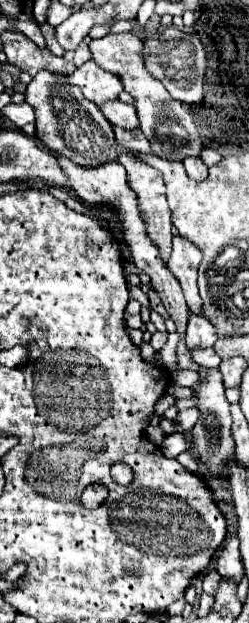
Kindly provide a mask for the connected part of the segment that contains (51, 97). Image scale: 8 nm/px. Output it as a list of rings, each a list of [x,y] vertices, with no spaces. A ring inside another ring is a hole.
[[[39,71],[27,85],[25,97],[37,115],[37,139],[41,139],[51,151],[57,151],[85,167],[117,161],[117,141],[111,123],[103,117],[95,103],[87,101],[77,87],[67,83],[65,75]]]

